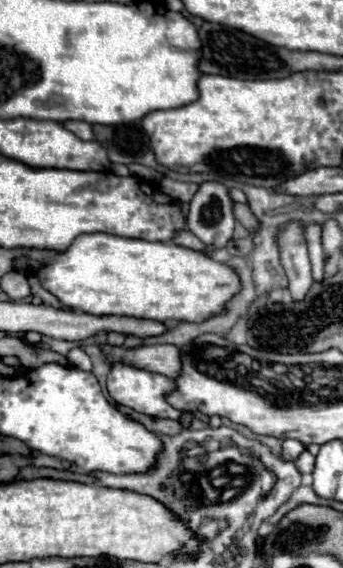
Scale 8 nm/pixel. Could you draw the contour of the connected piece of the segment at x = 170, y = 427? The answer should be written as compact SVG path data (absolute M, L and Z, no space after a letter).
M117 405L117 407L119 407L119 411L121 411L121 413L125 413L127 417L131 417L131 419L135 419L135 421L143 423L149 431L153 431L153 433L157 433L157 435L177 435L177 433L183 429L179 421L147 417L147 415L143 415L143 413L137 413L137 411L133 411L133 409L129 409L129 407L125 407L125 405Z

